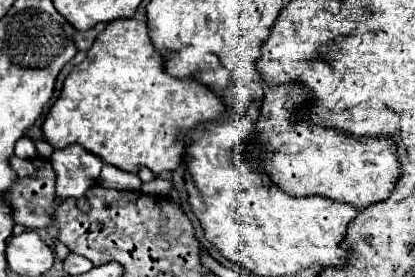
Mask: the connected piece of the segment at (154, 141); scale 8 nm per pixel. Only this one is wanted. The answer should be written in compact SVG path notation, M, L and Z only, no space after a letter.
M110 21L106 29L96 37L92 49L88 51L88 57L66 77L60 97L50 107L42 123L44 141L48 141L54 149L66 149L72 143L78 143L88 153L100 157L104 163L128 173L138 173L140 167L148 167L156 175L174 171L184 153L180 131L184 131L184 127L194 127L200 121L218 119L220 115L224 115L226 107L212 89L206 89L194 79L174 79L164 71L164 63L152 47L144 21Z

